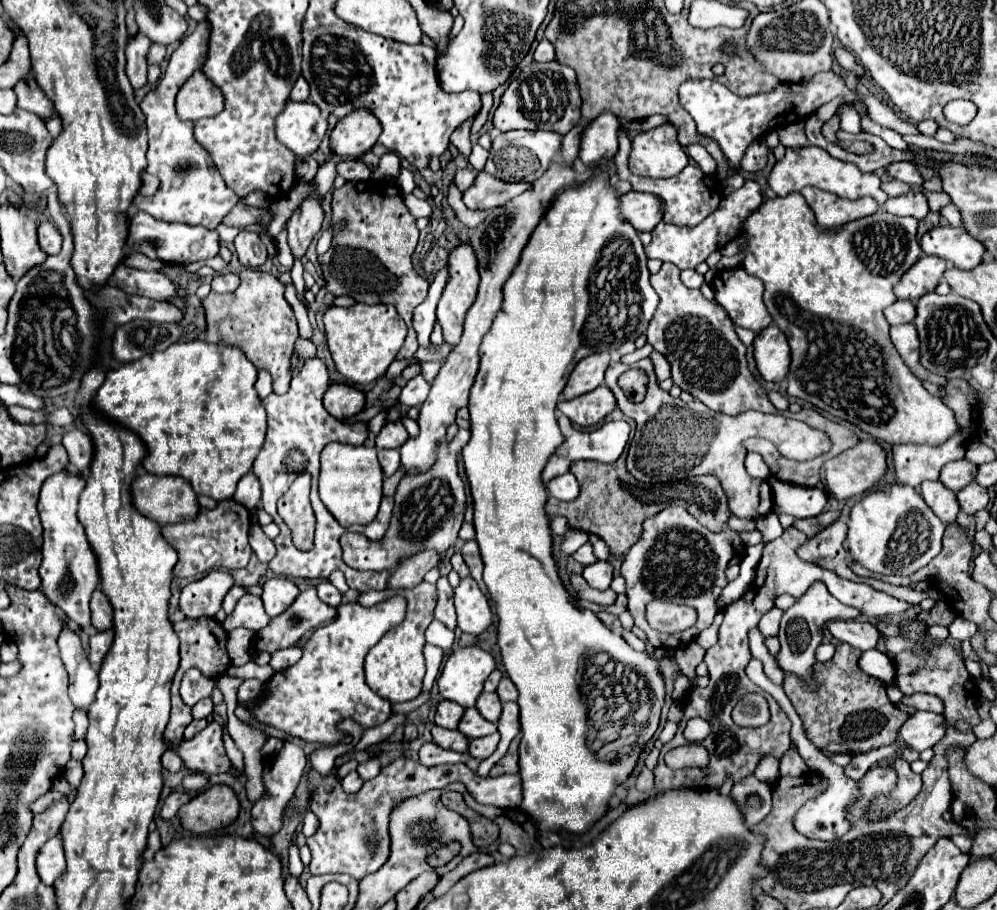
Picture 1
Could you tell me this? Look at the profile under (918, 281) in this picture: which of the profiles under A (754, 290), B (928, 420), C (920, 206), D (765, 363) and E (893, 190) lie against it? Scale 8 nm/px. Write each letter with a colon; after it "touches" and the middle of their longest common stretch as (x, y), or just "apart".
A: apart
B: touches (903, 274)
C: apart
D: apart
E: apart

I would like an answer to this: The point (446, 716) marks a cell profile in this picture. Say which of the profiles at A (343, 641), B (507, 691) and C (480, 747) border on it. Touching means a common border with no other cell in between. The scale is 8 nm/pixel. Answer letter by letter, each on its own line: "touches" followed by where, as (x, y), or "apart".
A: apart
B: apart
C: apart

